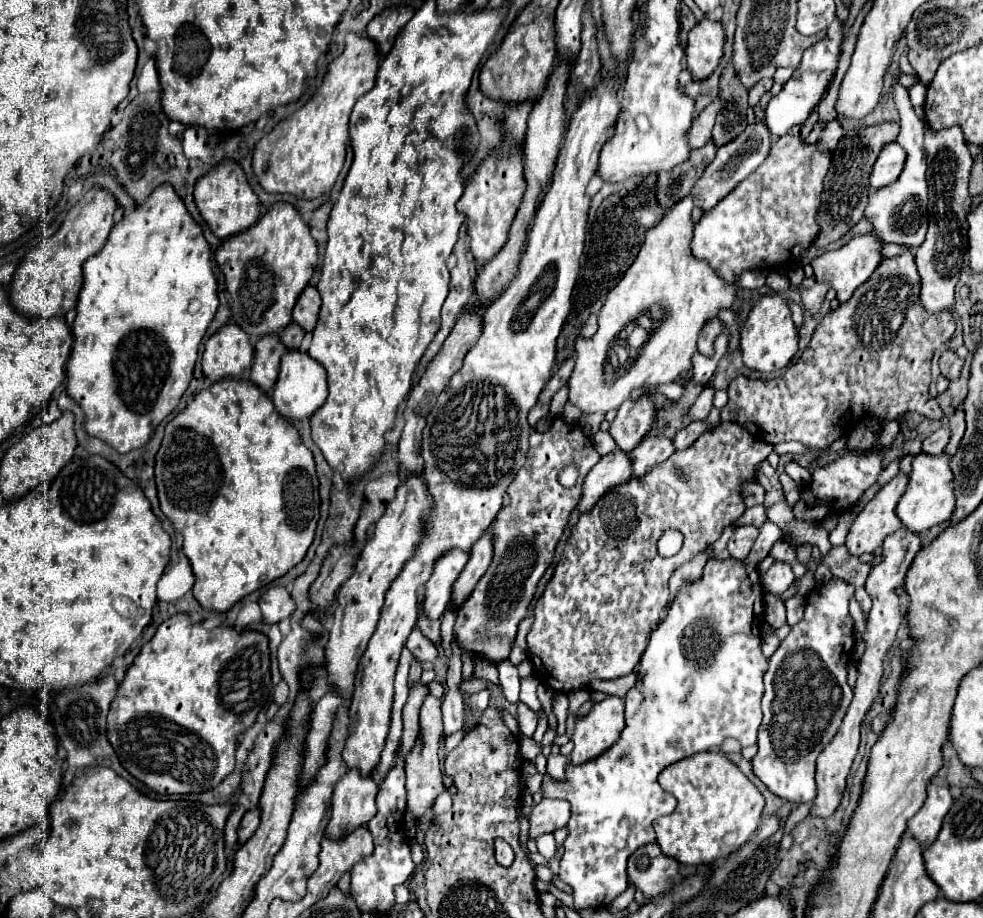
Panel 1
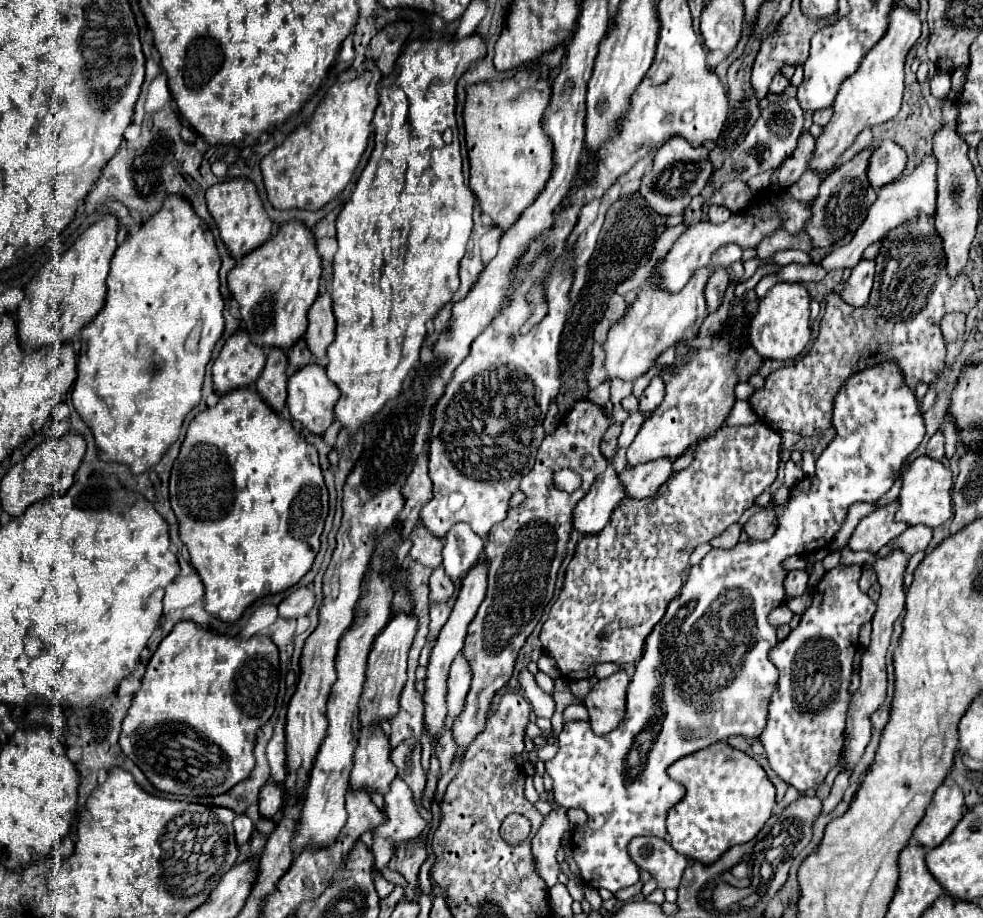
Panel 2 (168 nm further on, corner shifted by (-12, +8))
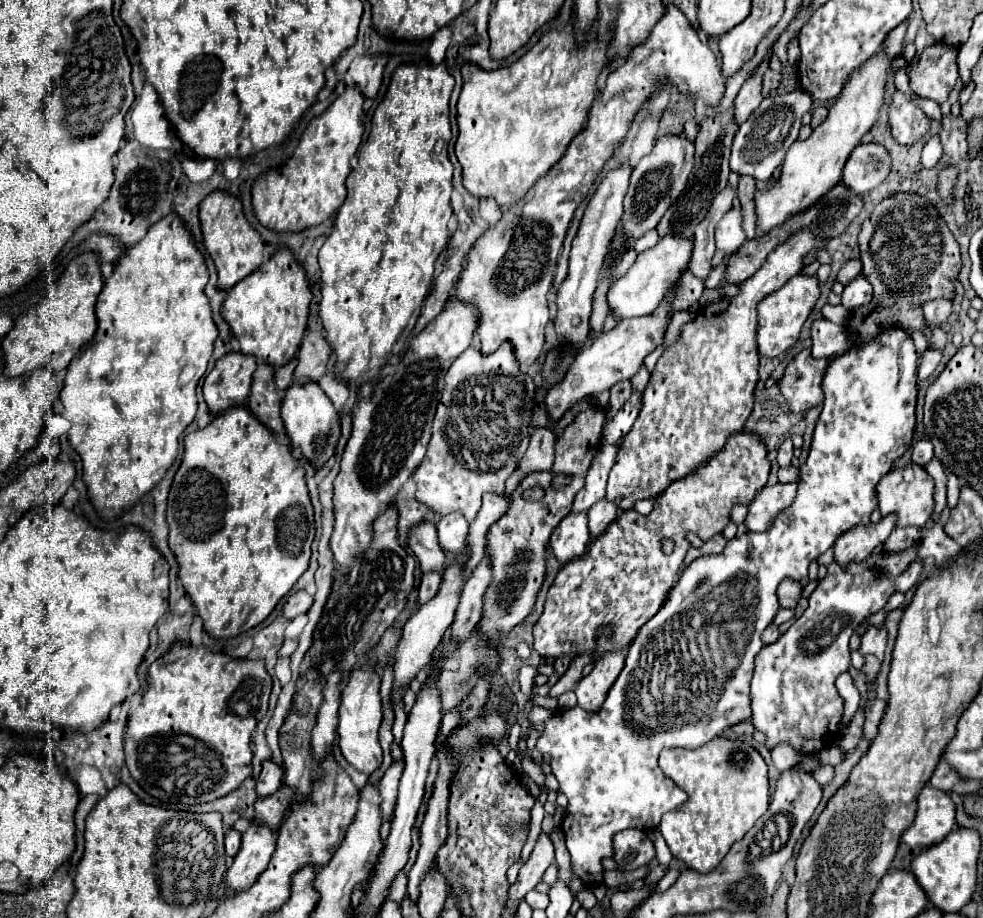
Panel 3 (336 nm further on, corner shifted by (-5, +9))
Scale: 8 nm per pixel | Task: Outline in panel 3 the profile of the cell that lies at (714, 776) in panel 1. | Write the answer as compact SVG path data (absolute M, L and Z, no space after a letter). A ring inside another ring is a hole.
M714 738L696 750L664 750L658 764L688 794L688 800L680 808L666 812L660 822L660 832L672 856L692 870L714 870L730 846L742 840L768 810L768 768L764 758L748 742Z

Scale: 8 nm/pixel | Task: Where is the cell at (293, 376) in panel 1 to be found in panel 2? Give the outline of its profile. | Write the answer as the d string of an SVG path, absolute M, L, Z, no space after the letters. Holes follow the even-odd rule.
M309 363L303 365L301 369L297 369L287 383L287 407L289 413L295 421L299 421L305 429L309 429L311 433L325 433L325 429L333 423L333 407L339 401L341 391L337 389L337 385L333 385L327 377L327 369L323 365L317 363Z

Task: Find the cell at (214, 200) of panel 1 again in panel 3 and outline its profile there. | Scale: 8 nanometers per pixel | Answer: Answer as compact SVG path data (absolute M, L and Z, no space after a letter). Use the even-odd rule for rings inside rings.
M212 192L200 204L200 226L204 236L204 248L208 250L210 258L214 260L218 272L218 288L230 290L236 282L252 274L264 258L264 242L260 234L248 224L240 200L226 192Z

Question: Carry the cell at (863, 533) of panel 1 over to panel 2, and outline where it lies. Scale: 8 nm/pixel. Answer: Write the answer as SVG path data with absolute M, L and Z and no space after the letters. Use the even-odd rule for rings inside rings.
M895 499L889 505L877 507L867 517L863 517L849 539L849 549L877 553L891 539L899 537L907 529L907 525L901 521L895 521L897 503L899 501Z

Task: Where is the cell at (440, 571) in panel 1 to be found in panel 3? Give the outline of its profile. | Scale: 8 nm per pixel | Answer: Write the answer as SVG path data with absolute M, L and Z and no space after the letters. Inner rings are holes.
M450 512L442 516L436 528L438 528L438 540L442 548L450 550L452 554L462 552L464 540L468 536L468 522L462 516L462 512Z

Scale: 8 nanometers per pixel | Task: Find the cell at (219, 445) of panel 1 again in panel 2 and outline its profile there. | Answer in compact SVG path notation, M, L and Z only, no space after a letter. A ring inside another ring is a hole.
M253 387L231 389L225 395L221 395L221 399L217 401L217 405L213 409L205 409L199 415L195 415L195 419L187 427L187 435L181 443L181 451L173 463L169 491L171 491L171 507L179 519L181 541L187 545L191 565L197 569L197 573L205 585L205 609L207 609L207 613L211 613L223 621L237 621L243 615L243 611L259 597L265 597L269 593L277 593L277 591L283 591L283 589L289 589L291 585L295 585L311 569L313 559L319 553L321 533L323 533L325 517L329 511L329 493L327 493L327 485L323 481L323 471L319 465L317 449L311 443L307 443L299 431L295 431L291 421L285 421L277 411L273 411L267 405L267 401L259 395L259 391Z

